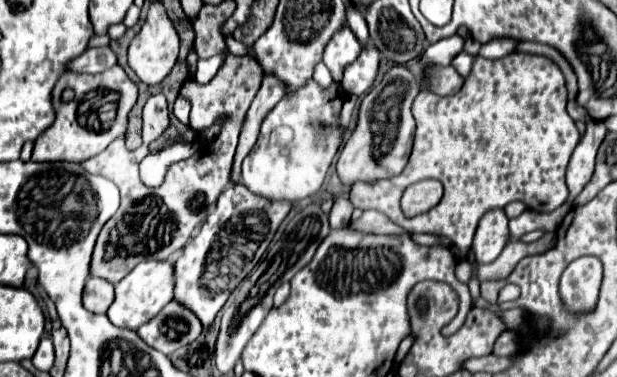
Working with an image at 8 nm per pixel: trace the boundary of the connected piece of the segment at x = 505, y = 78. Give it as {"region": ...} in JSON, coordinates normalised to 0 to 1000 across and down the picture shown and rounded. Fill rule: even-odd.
{"region":[[[818,149],[815,159],[786,159],[786,154],[770,154],[770,170],[767,170],[767,191],[763,202],[754,212],[750,233],[744,249],[737,255],[721,255],[721,260],[712,260],[708,249],[702,244],[692,244],[692,239],[682,239],[679,255],[673,260],[669,271],[669,308],[676,318],[676,350],[673,350],[673,382],[669,382],[669,403],[663,414],[663,435],[656,440],[656,451],[647,462],[647,467],[637,467],[637,472],[624,472],[624,477],[605,477],[605,483],[575,483],[572,499],[569,499],[569,536],[575,552],[585,552],[585,557],[614,557],[614,562],[624,562],[640,594],[647,594],[653,610],[660,610],[663,621],[712,621],[712,626],[721,626],[728,631],[734,650],[744,666],[744,684],[747,690],[757,687],[757,674],[763,658],[768,631],[770,610],[773,610],[773,594],[780,584],[780,573],[789,562],[789,557],[799,557],[799,552],[818,552],[825,536],[835,536],[835,531],[844,531],[851,536],[857,552],[864,557],[874,557],[874,562],[896,562],[900,552],[906,552],[916,531],[919,531],[919,488],[916,488],[916,451],[919,451],[919,435],[922,435],[922,419],[929,408],[929,393],[935,387],[935,377],[942,371],[942,355],[929,324],[929,313],[919,302],[916,292],[919,281],[919,239],[916,239],[916,218],[909,207],[909,186],[893,164],[893,159],[883,159],[880,149]],[[689,472],[708,472],[718,499],[721,499],[721,515],[715,525],[715,536],[708,546],[702,546],[699,557],[686,562],[686,568],[676,568],[673,578],[660,578],[653,562],[650,562],[650,546],[647,546],[647,525],[653,515],[653,504],[669,488],[673,477],[689,477]]]}

